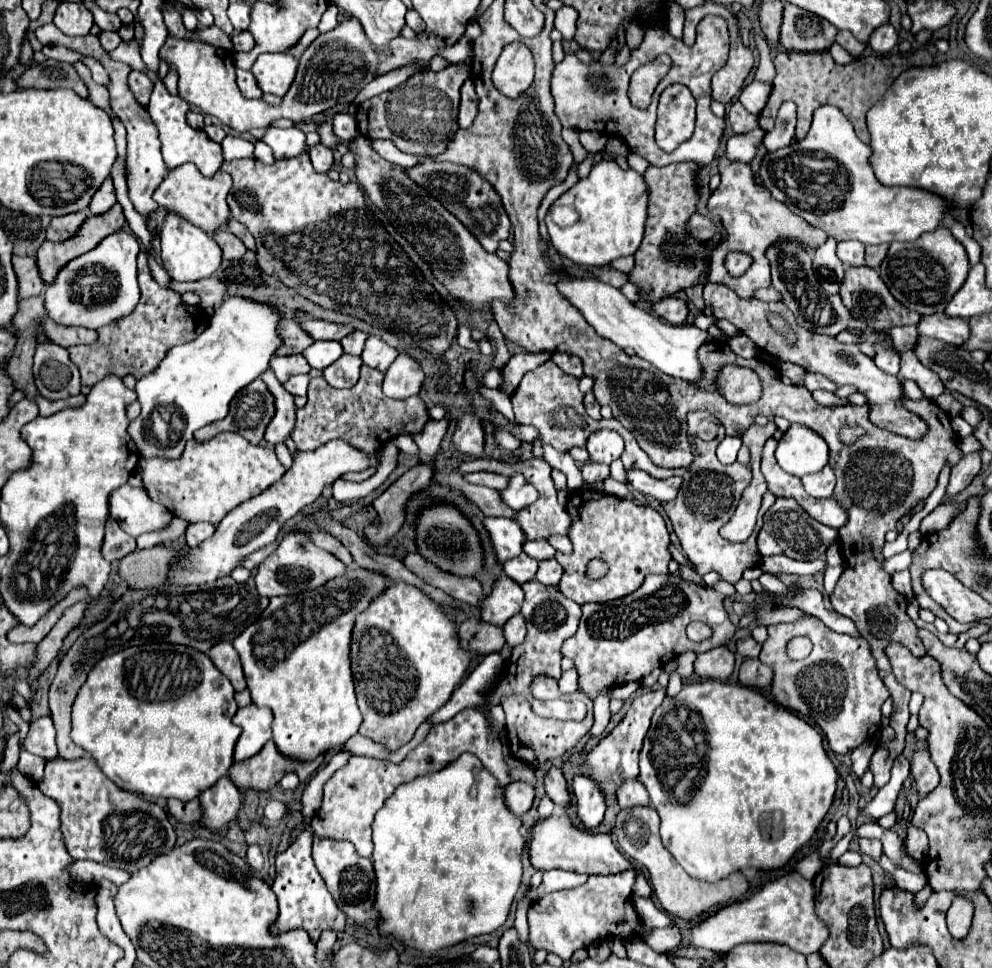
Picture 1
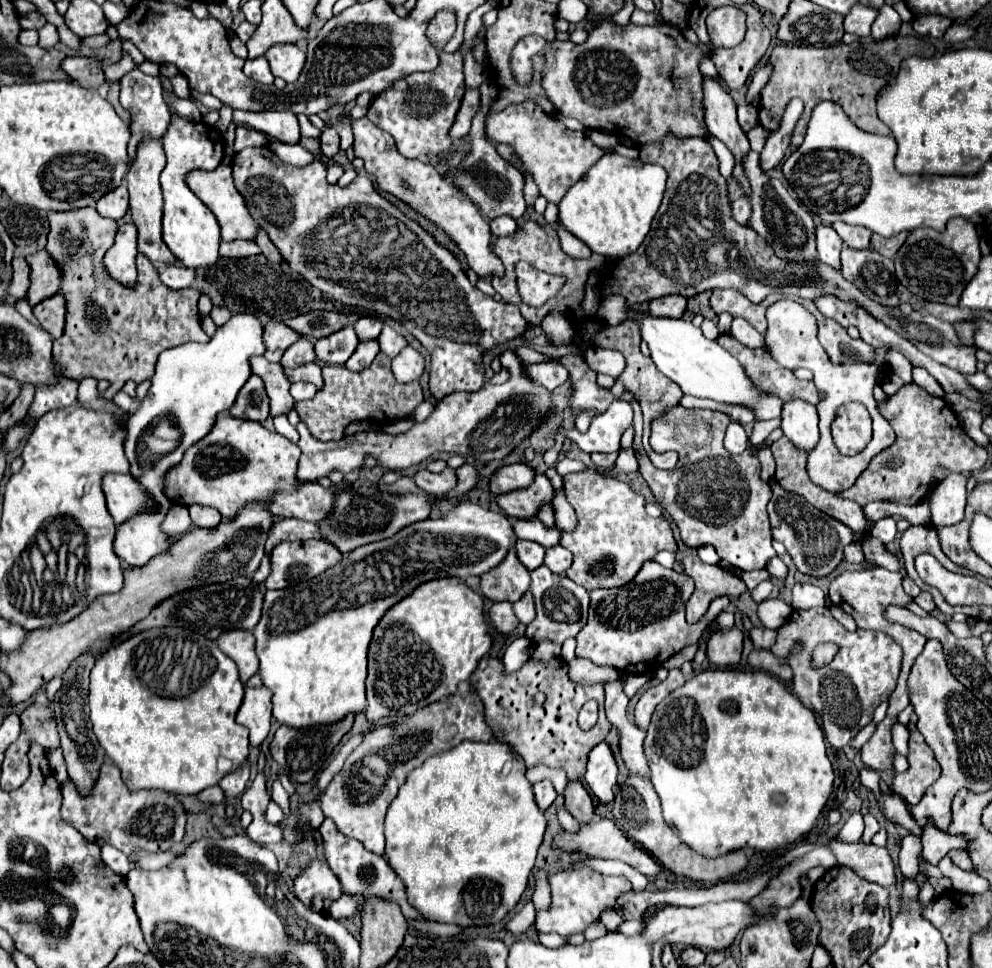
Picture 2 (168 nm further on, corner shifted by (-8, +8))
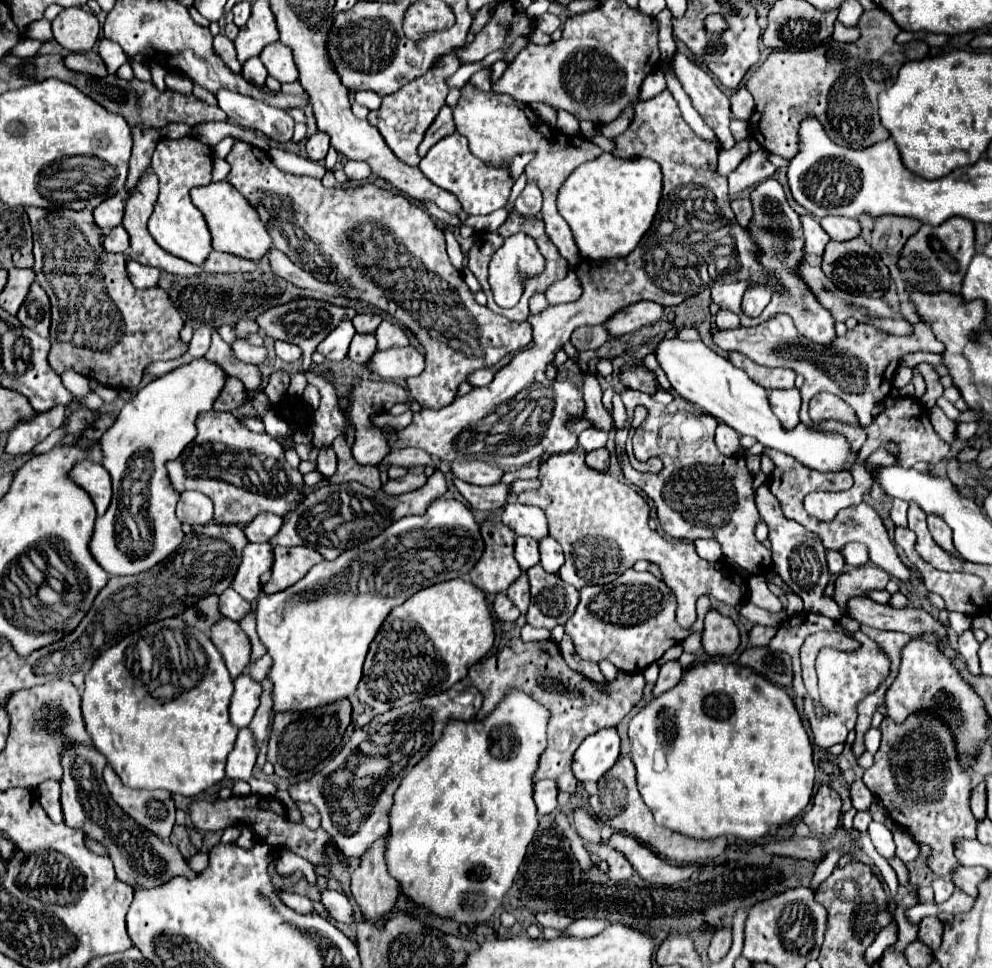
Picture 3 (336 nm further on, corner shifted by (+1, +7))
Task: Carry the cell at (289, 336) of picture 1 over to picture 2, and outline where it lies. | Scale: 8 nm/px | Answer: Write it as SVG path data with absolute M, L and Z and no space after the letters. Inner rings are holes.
M268 322L264 326L264 342L268 346L264 358L268 358L270 362L280 362L280 356L284 354L284 350L300 338L302 336L292 328L288 328L284 322Z

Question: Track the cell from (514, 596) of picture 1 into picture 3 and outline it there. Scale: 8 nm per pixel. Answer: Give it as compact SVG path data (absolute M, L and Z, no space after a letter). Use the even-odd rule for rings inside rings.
M485 519L481 523L481 537L485 543L483 555L471 569L471 581L483 589L487 595L505 593L507 587L519 579L521 569L513 557L515 533L495 519Z

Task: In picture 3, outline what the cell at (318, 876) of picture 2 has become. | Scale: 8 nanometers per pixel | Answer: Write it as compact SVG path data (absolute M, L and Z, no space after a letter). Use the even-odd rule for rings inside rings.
M323 891L321 893L321 901L325 905L325 909L331 913L331 917L339 923L345 923L345 925L351 925L353 923L353 909L351 909L351 903L349 899L339 893L339 891Z

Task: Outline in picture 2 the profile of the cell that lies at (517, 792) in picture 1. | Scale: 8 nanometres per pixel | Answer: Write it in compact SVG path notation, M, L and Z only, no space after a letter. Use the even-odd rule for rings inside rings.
M542 780L542 782L534 784L532 790L534 790L534 798L536 798L536 804L540 810L546 810L556 798L556 790L550 780Z

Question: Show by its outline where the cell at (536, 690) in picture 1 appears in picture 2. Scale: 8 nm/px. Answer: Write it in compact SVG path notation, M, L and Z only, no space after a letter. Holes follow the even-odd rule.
M484 656L470 676L470 684L476 688L480 700L486 706L488 726L494 730L494 738L506 740L524 758L526 766L546 764L550 768L564 768L570 780L582 780L586 772L586 758L594 744L600 744L610 722L604 714L604 690L602 684L578 686L568 680L568 668L562 658L550 662L528 660L520 670L512 674L502 674L502 662L492 656ZM536 692L546 692L544 706L534 702ZM594 698L600 704L600 716L592 730L582 730L578 726L578 710L586 700Z

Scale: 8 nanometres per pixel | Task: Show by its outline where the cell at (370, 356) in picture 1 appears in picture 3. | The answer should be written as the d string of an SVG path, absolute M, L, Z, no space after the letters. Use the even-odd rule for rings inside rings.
M385 319L379 325L379 329L375 331L375 337L377 337L377 349L389 349L389 347L405 347L405 345L409 345L405 329L399 323L389 321L389 319Z

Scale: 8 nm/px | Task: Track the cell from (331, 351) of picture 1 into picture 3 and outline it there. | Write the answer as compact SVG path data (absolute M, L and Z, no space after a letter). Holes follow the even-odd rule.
M343 319L329 335L327 339L317 347L319 353L325 355L325 359L329 361L343 361L347 357L349 351L349 343L355 335L355 327L349 319Z

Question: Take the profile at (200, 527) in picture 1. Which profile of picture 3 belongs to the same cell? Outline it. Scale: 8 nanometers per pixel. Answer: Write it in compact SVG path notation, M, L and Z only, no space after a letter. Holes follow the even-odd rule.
M183 491L177 505L177 517L181 523L189 525L209 523L213 519L211 499L199 491Z

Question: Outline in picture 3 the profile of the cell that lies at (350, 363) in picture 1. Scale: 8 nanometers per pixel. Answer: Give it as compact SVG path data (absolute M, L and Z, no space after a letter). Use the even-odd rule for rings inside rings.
M357 333L351 341L351 347L349 347L349 359L355 361L355 363L367 363L371 359L371 355L377 351L377 341L375 341L375 335L369 333L369 335L361 335Z

